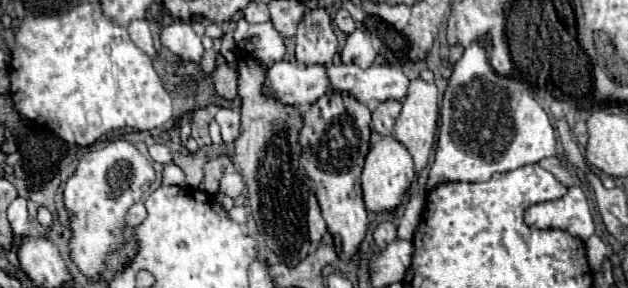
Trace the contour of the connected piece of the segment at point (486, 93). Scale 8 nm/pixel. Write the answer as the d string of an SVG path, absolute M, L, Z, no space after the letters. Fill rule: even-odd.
M475 41L465 47L449 77L435 161L427 189L445 181L487 181L493 173L513 171L555 155L555 133L543 107L531 97L521 79L495 73L487 49Z

